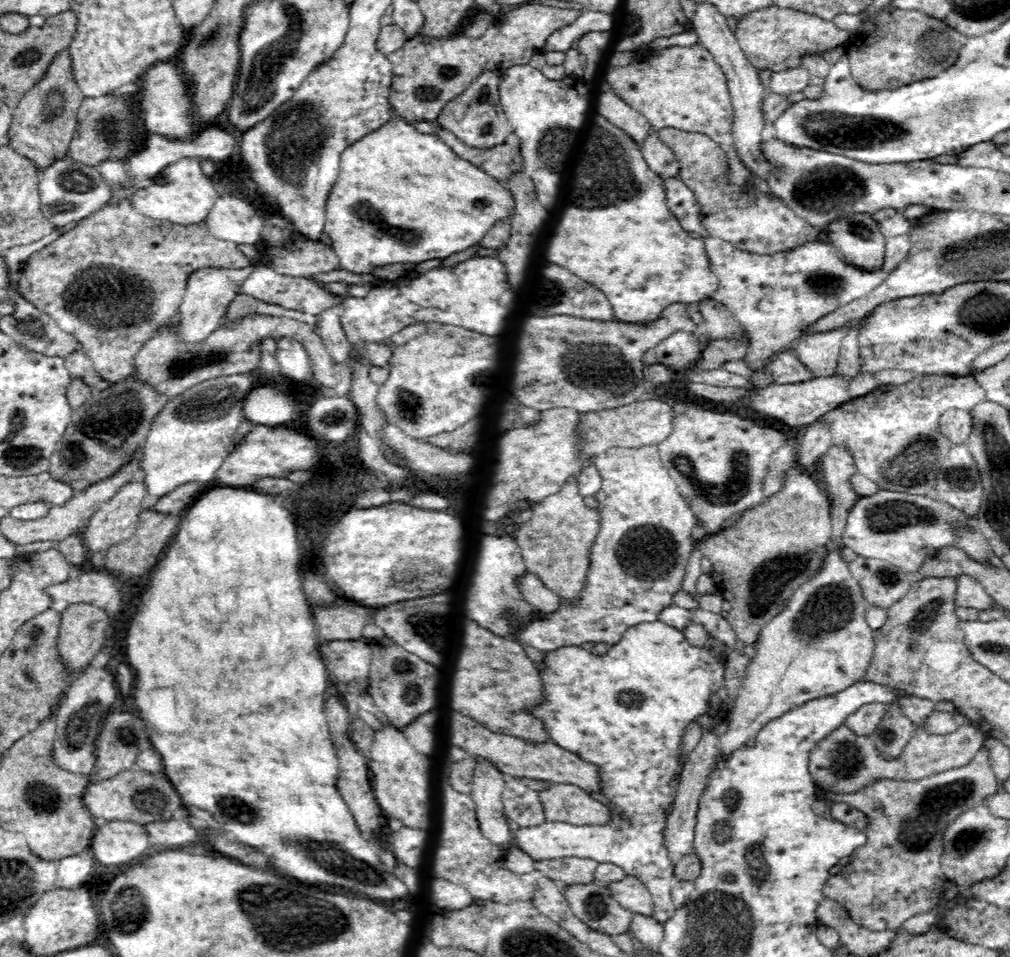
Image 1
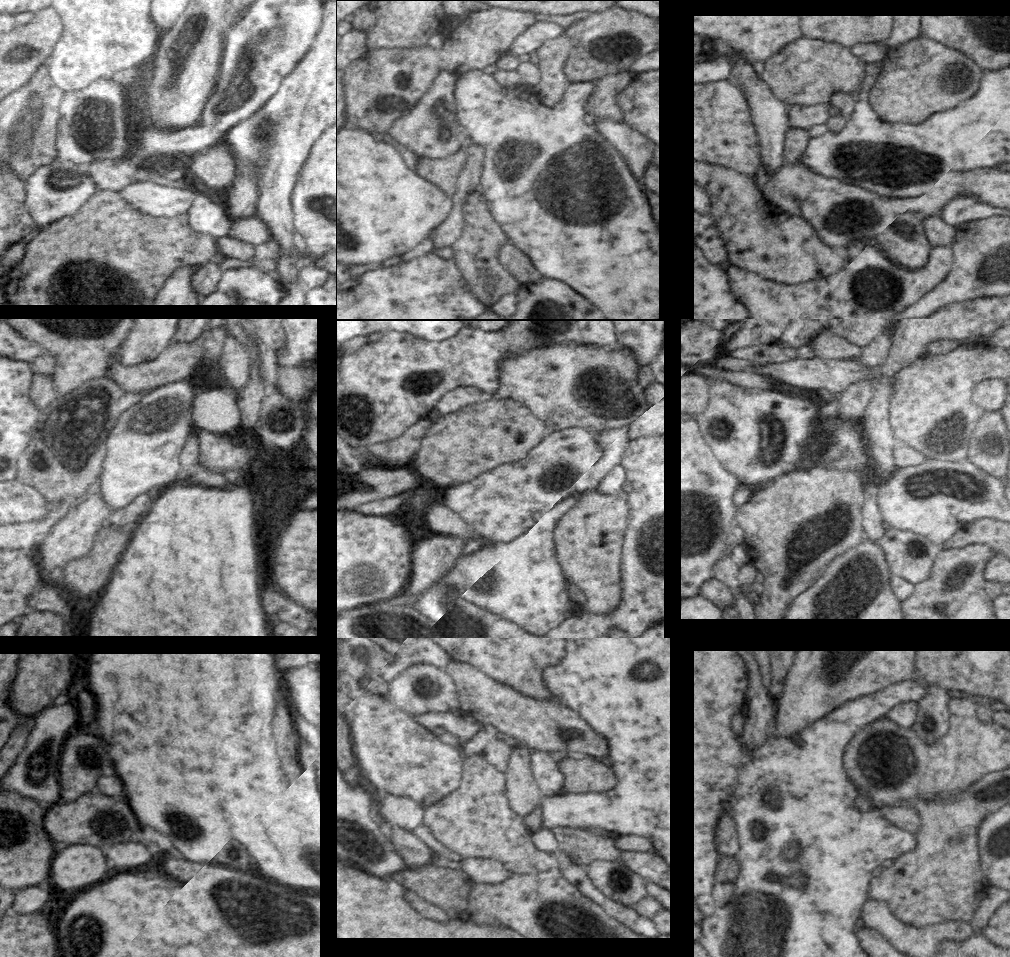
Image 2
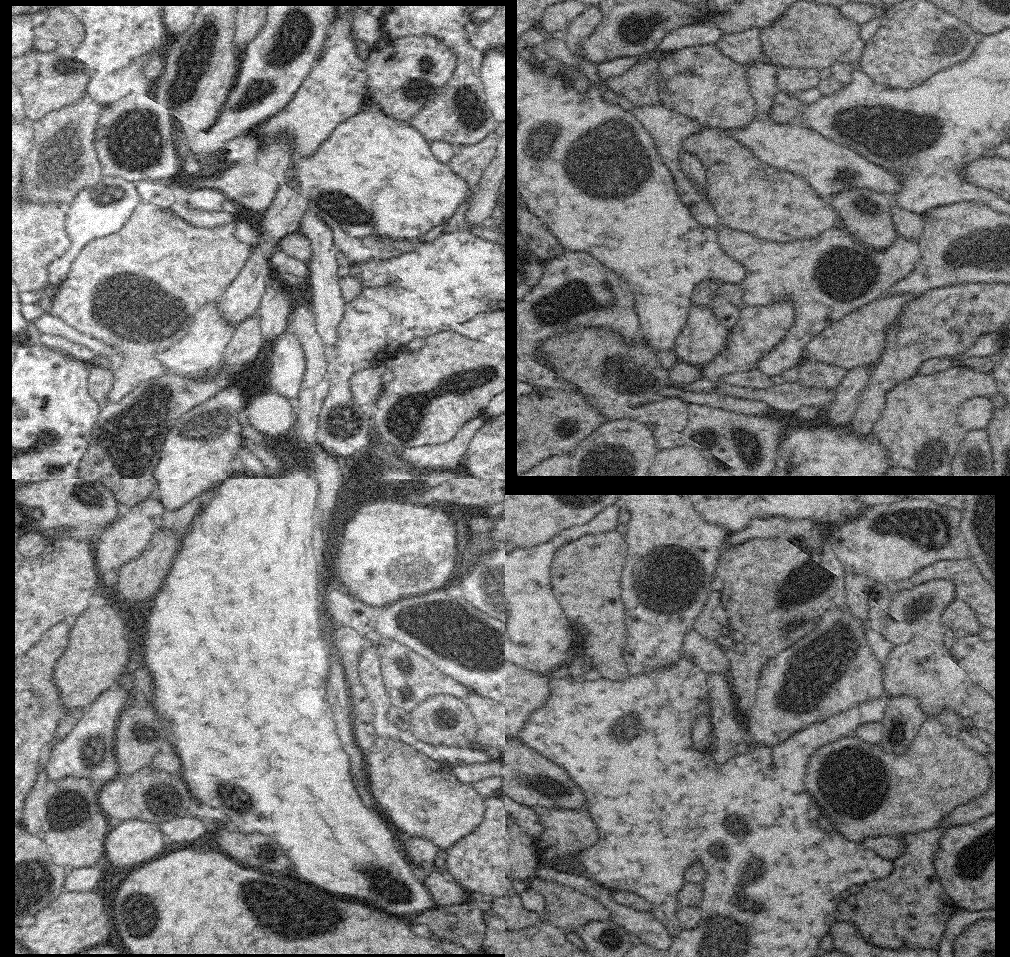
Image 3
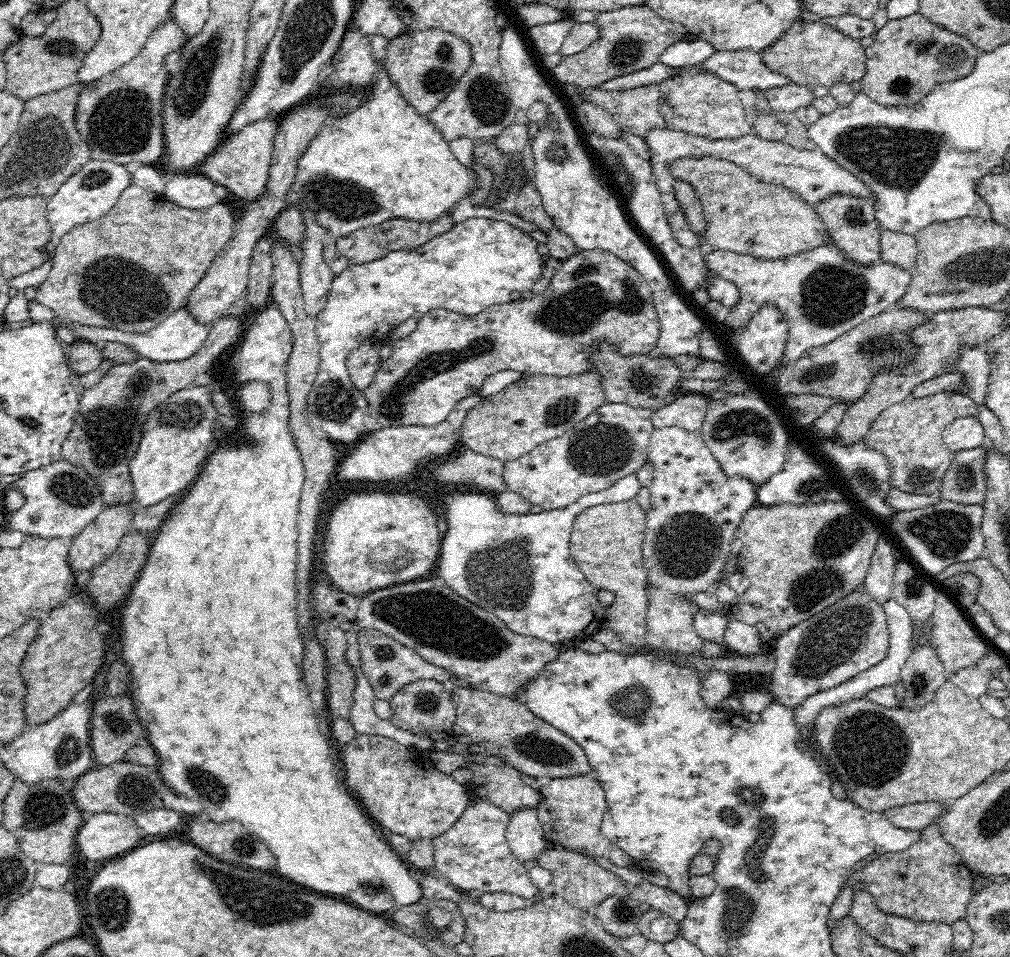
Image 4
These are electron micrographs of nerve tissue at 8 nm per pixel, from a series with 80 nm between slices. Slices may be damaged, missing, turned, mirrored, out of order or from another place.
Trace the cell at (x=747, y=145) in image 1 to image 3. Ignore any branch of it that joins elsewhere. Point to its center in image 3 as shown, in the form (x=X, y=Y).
(x=763, y=85)

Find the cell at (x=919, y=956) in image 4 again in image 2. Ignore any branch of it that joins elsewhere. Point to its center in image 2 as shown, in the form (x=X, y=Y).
(x=923, y=944)

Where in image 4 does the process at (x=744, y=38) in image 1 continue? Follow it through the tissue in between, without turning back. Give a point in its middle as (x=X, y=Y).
(x=810, y=53)

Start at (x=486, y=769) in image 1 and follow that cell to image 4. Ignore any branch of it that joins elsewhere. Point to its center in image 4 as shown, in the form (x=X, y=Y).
(x=525, y=835)

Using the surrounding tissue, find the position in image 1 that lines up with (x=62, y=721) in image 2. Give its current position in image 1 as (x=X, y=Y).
(x=99, y=695)

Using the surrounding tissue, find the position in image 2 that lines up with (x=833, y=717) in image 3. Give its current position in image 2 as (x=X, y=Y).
(x=869, y=693)

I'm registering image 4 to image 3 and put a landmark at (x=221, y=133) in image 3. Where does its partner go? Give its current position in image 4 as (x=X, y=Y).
(x=232, y=128)

